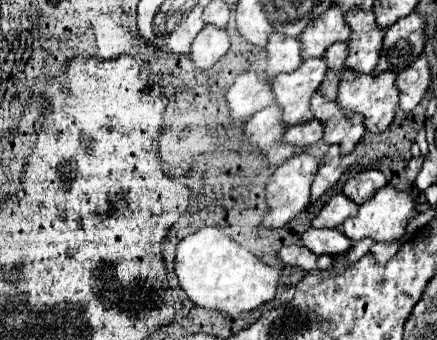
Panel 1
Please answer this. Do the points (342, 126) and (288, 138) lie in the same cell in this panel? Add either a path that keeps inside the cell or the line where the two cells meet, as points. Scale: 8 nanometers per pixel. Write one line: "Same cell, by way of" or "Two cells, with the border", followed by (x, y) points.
Two cells, with the border (313, 119), (318, 120), (321, 124), (324, 124), (322, 140)

